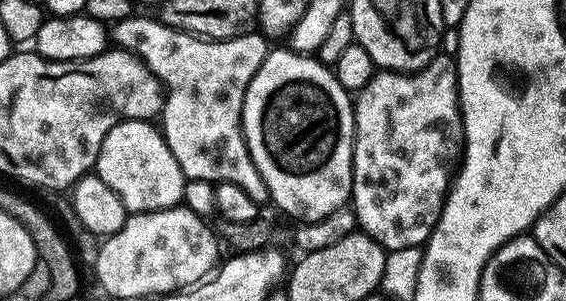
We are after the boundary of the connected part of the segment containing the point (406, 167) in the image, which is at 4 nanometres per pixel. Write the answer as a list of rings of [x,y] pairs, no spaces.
[[[439,53],[427,67],[421,67],[418,71],[383,71],[379,70],[364,85],[362,91],[357,92],[354,104],[354,180],[352,181],[352,208],[354,215],[358,218],[361,234],[370,239],[375,239],[381,247],[385,247],[387,252],[396,249],[408,249],[409,247],[422,247],[430,234],[434,231],[434,226],[438,224],[438,218],[442,212],[443,205],[446,204],[446,193],[450,189],[451,182],[459,166],[464,144],[462,142],[462,111],[458,107],[458,65],[449,54]]]

